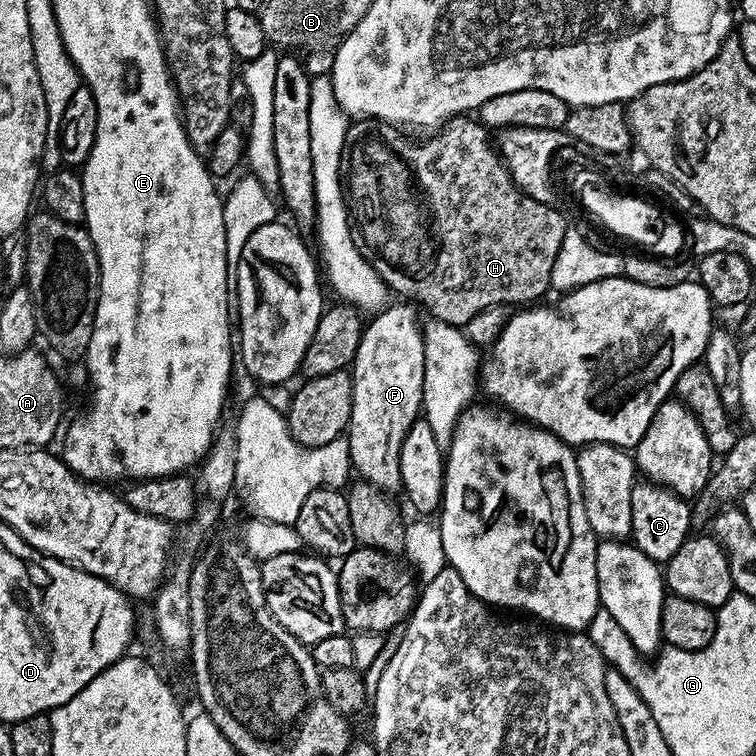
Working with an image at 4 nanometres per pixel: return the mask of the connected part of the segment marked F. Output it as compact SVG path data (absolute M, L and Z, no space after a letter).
M408 302L389 303L383 310L377 311L367 321L362 338L358 342L356 356L350 365L352 378L352 409L346 439L348 456L352 459L352 468L361 481L376 488L394 490L400 488L400 455L402 438L410 426L421 415L423 406L423 338L421 321L416 321L417 309Z

